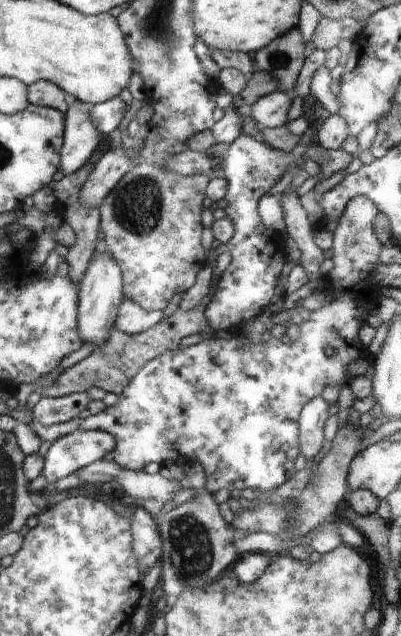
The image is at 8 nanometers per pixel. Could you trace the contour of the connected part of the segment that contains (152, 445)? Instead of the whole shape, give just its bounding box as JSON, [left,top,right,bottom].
[30,195,381,493]

